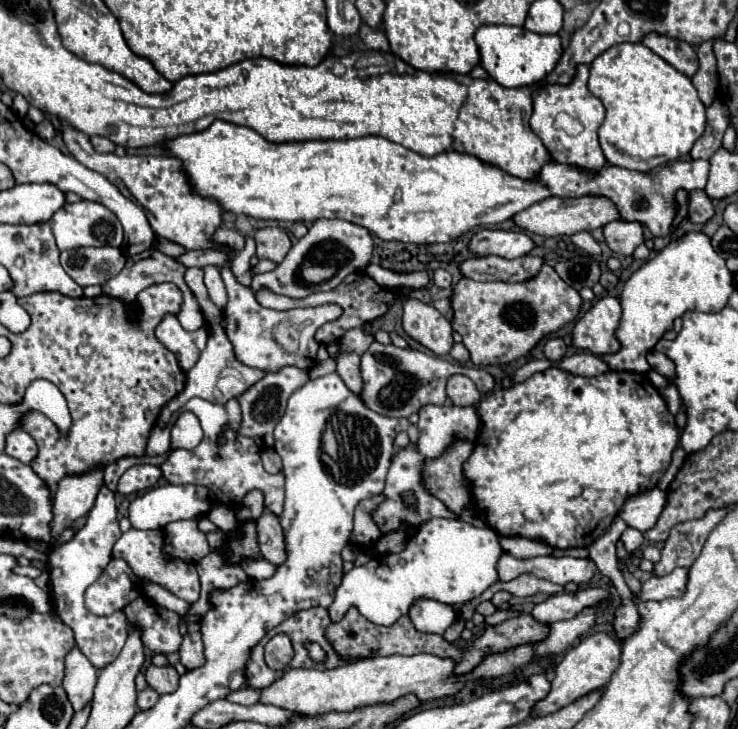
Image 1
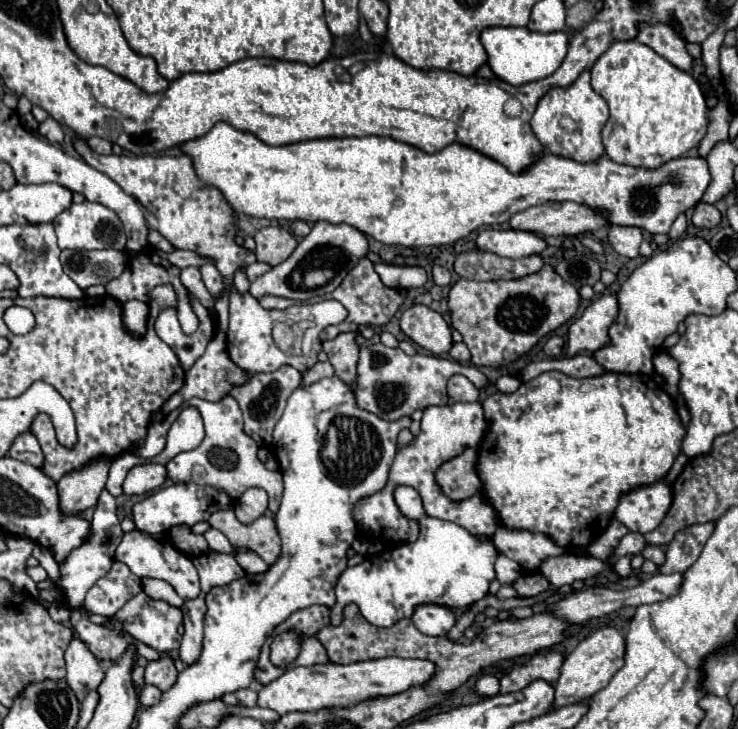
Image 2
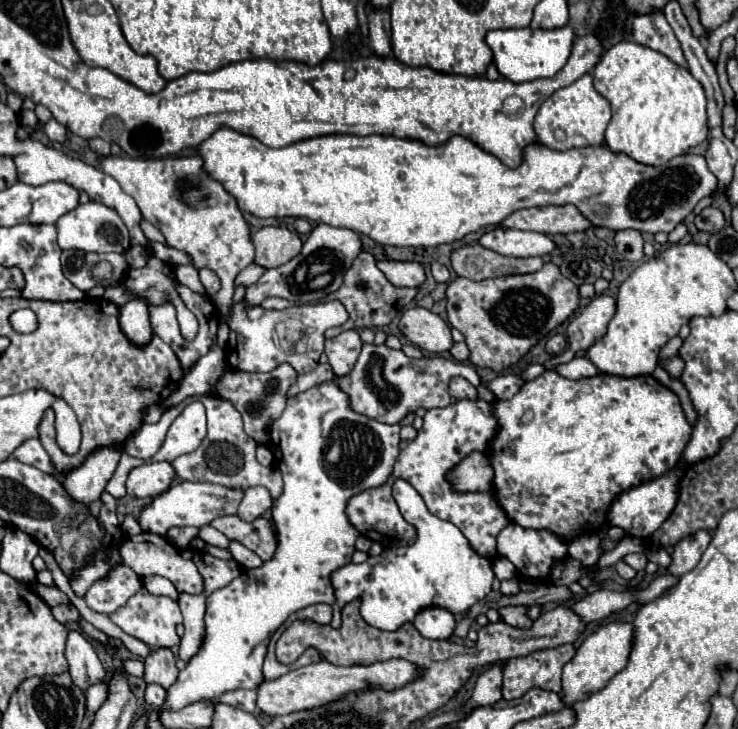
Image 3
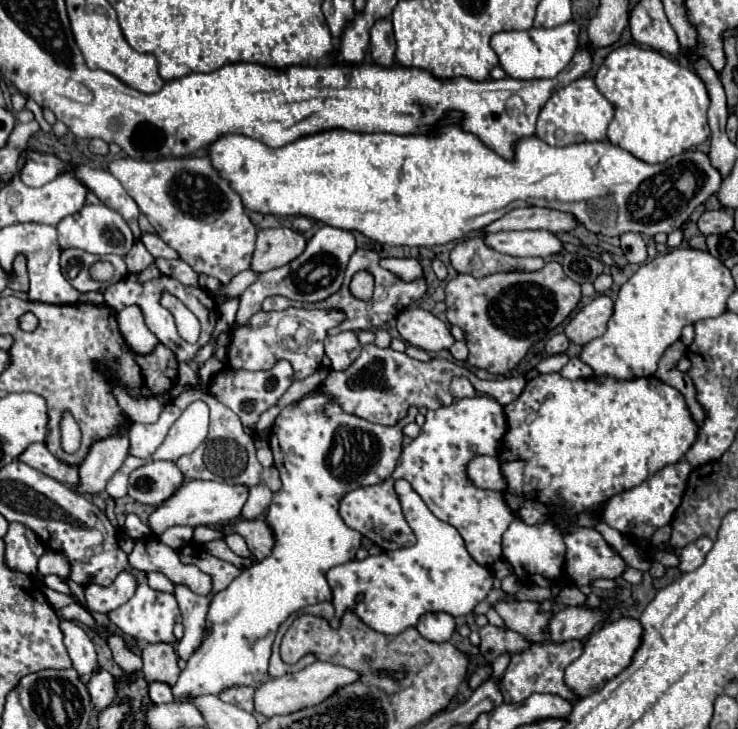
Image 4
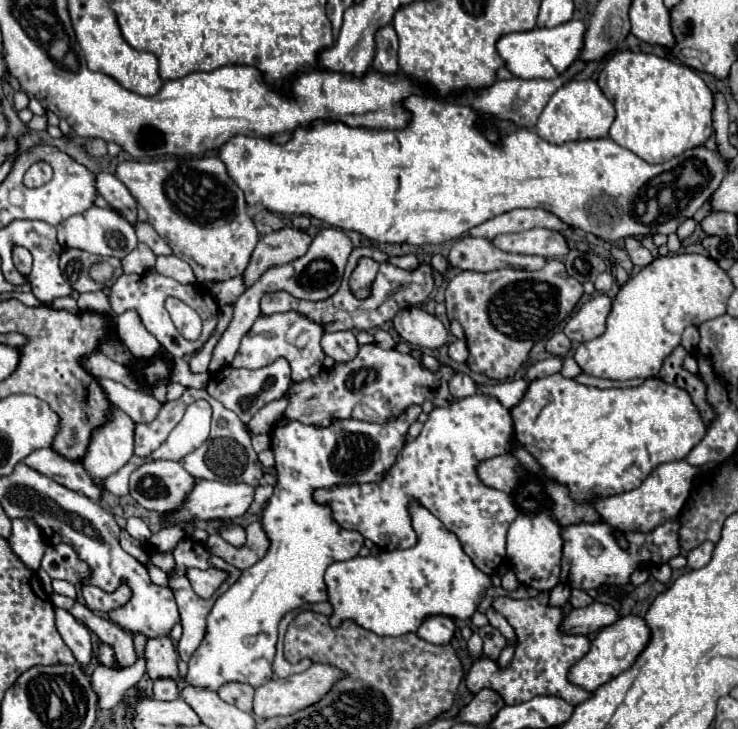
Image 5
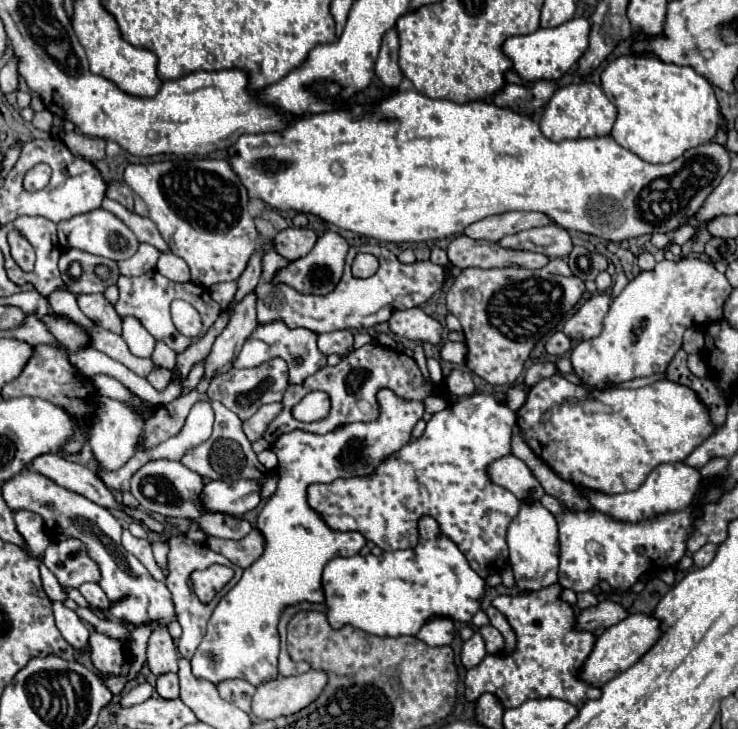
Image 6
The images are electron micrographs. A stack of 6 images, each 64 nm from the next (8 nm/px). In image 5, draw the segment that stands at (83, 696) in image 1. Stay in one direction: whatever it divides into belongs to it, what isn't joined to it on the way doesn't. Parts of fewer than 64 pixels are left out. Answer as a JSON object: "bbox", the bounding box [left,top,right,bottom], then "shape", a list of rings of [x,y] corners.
{"bbox":[56,608,92,666],"shape":[[[56,608],[56,628],[58,628],[62,640],[72,650],[76,662],[80,666],[86,666],[92,656],[90,630],[82,622],[78,622],[68,610],[62,610],[62,608]]]}

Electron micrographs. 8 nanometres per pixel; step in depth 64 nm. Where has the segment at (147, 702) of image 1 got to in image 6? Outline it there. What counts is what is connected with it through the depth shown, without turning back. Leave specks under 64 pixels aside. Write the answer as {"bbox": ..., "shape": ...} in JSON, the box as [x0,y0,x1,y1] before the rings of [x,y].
{"bbox":[156,672,180,700],"shape":[[[174,672],[160,674],[160,676],[158,676],[158,682],[156,682],[156,692],[158,692],[162,698],[166,698],[166,700],[178,698],[178,694],[180,694],[178,674],[174,674]]]}

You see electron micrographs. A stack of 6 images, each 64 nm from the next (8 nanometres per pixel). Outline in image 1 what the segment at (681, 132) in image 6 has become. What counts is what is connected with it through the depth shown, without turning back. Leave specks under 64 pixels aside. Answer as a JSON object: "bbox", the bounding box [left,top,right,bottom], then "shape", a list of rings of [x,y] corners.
{"bbox":[588,42,706,172],"shape":[[[622,42],[602,52],[590,64],[588,88],[596,98],[602,100],[606,108],[606,120],[600,126],[598,136],[608,164],[628,168],[628,170],[650,172],[658,166],[664,166],[668,162],[674,162],[686,156],[692,150],[694,142],[704,134],[706,108],[698,98],[698,90],[694,88],[692,80],[640,42],[636,44]]]}

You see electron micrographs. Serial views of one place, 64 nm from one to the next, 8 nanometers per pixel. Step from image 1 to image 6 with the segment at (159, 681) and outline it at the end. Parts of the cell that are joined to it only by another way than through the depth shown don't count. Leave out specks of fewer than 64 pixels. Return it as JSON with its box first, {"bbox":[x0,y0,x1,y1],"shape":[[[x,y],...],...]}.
{"bbox":[148,624,178,676],"shape":[[[158,624],[148,640],[148,666],[156,676],[178,672],[178,652],[164,624]]]}

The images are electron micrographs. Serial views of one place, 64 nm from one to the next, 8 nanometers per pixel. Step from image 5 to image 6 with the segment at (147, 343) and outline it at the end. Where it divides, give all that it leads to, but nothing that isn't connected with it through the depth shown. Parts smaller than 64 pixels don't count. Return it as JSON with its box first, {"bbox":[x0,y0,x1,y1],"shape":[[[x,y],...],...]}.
{"bbox":[122,318,156,358],"shape":[[[124,318],[122,338],[134,356],[138,356],[138,358],[150,358],[152,356],[156,340],[136,318]]]}

